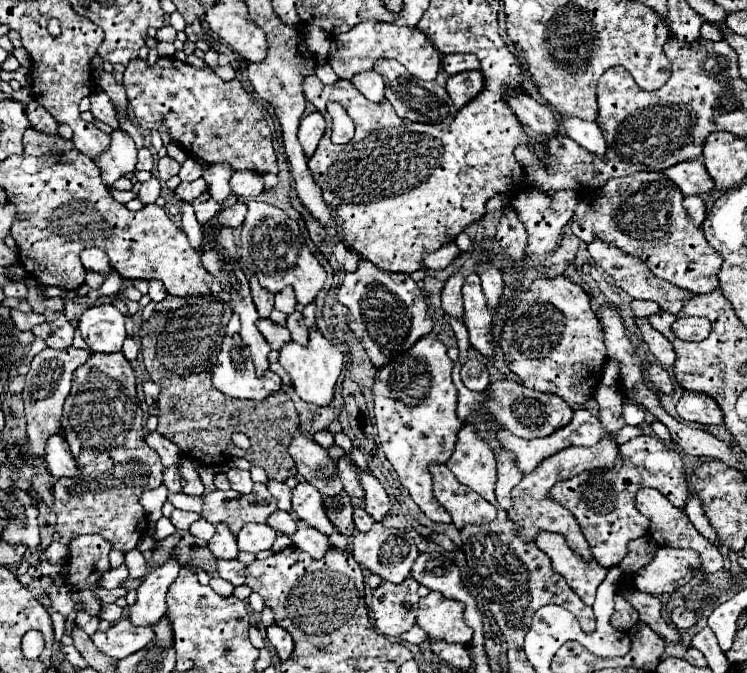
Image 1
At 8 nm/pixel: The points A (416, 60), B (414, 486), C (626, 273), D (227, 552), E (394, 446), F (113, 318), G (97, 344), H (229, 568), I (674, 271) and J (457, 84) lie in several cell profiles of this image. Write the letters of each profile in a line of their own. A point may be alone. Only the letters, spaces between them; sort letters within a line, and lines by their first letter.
A
B E
C
D
F G
H
I
J

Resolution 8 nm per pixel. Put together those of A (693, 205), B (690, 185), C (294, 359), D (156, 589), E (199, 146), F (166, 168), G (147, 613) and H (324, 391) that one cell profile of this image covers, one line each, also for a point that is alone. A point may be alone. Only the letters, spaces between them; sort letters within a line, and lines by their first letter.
A
B
C H
D G
E
F

